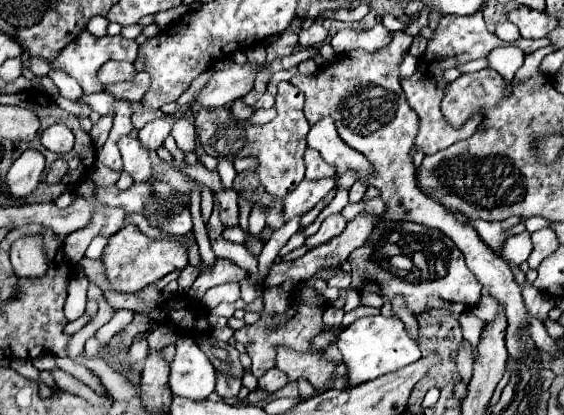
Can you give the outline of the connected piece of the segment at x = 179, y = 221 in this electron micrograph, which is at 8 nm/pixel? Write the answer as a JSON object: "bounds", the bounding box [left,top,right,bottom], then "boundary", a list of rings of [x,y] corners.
{"bounds":[161,208,193,236],"boundary":[[[187,208],[181,210],[179,214],[171,214],[171,218],[167,214],[163,214],[161,218],[163,218],[163,222],[161,222],[163,232],[181,234],[181,236],[193,234],[193,220],[191,220],[191,214],[189,214]]]}

